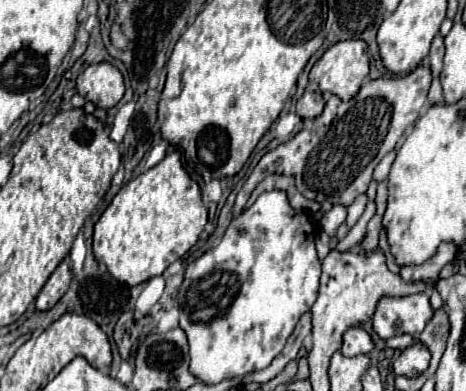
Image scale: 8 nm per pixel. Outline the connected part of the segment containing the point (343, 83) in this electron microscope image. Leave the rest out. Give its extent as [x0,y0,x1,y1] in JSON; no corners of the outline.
[310,40,368,100]

